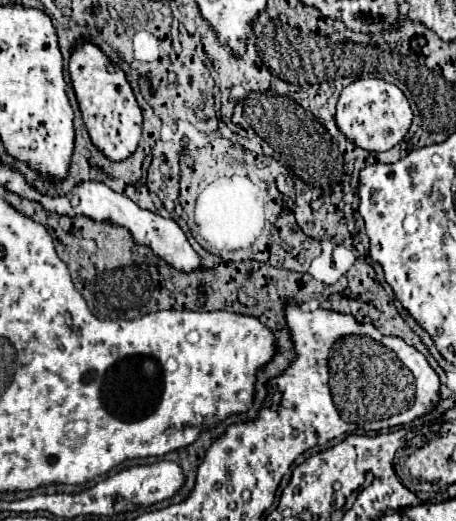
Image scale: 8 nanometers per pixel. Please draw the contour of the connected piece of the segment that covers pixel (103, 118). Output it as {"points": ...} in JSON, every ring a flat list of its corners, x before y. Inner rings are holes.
{"points":[[80,38,74,44,70,56,70,80,92,142,106,154,108,160,126,160,138,146,142,132,142,112,122,68,112,64,94,42]]}

